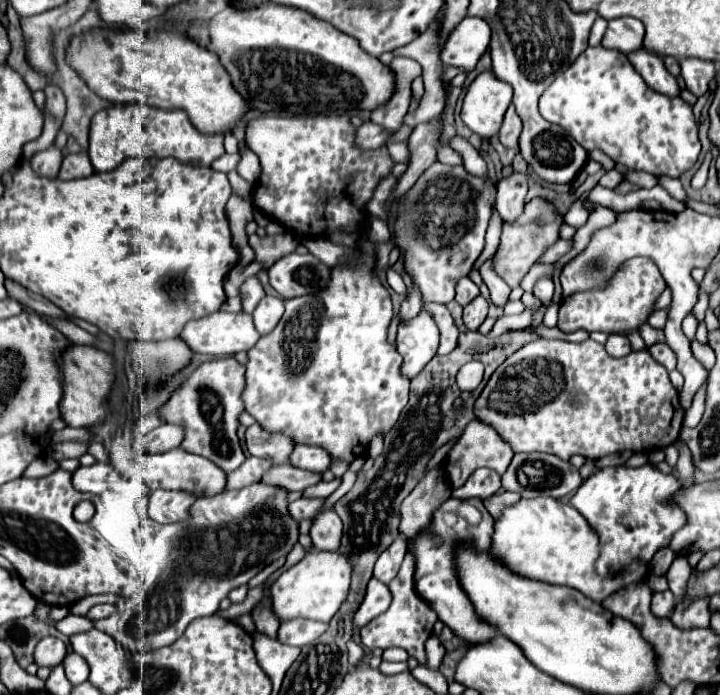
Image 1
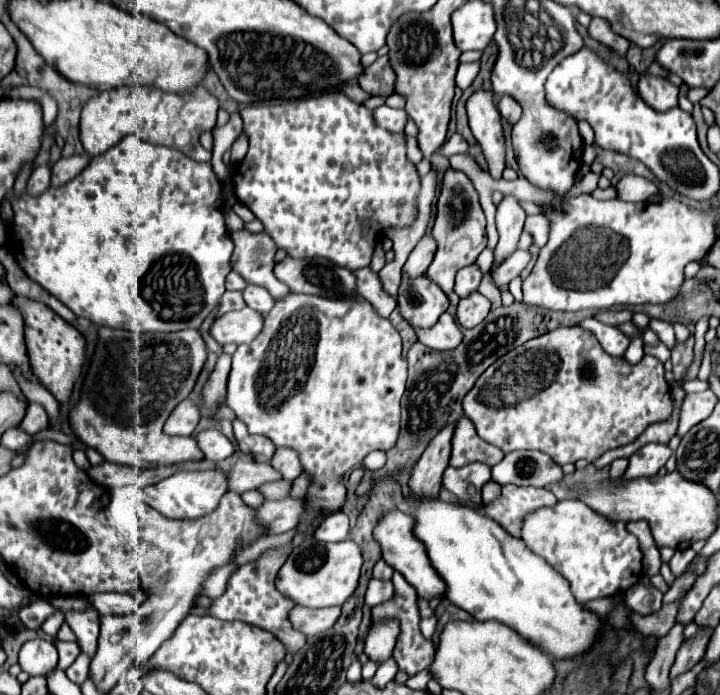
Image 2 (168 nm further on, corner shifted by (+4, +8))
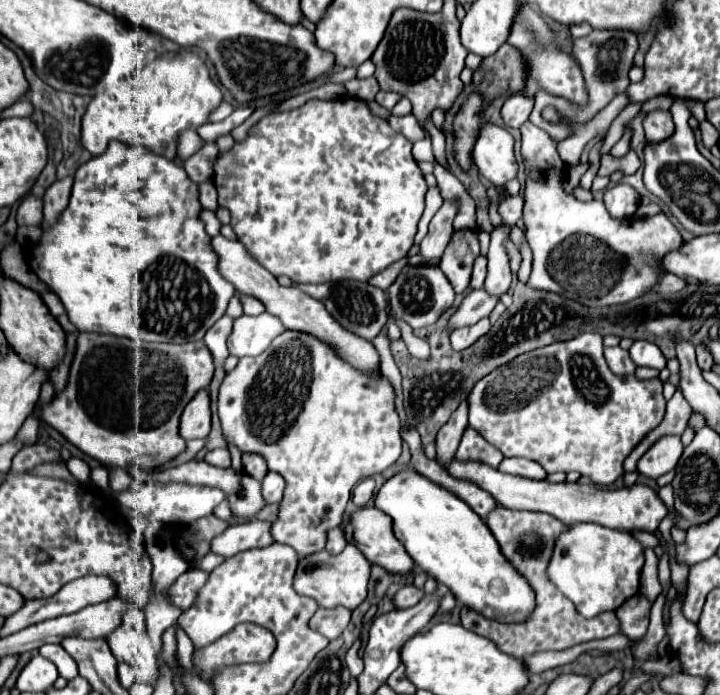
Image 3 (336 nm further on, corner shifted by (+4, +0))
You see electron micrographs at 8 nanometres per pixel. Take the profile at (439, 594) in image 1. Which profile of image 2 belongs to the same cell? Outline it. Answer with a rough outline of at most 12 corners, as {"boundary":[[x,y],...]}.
{"boundary":[[389,511],[375,527],[383,559],[421,599],[445,597],[413,533],[413,515]]}

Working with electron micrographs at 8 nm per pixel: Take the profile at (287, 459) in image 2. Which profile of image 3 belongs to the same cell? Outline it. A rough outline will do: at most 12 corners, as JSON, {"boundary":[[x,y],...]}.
{"boundary":[[277,473],[261,481],[265,503],[279,503],[285,481]]}

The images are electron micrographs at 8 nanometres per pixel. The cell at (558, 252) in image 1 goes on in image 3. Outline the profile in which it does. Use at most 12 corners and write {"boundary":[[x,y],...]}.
{"boundary":[[483,289],[469,291],[447,321],[447,331],[487,317],[497,301]]}

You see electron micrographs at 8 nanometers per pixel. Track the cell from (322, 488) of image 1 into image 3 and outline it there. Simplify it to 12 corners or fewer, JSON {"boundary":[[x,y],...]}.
{"boundary":[[243,475],[237,495],[227,497],[231,513],[255,515],[265,507],[261,483]]}

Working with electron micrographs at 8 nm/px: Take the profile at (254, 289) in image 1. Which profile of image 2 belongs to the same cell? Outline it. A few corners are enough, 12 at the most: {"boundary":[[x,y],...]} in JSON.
{"boundary":[[225,291],[221,297],[219,315],[243,309],[241,291]]}

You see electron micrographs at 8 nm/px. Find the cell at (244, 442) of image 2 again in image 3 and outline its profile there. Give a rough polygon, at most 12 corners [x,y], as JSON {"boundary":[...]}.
{"boundary":[[255,453],[241,457],[243,471],[261,481],[267,475],[267,463]]}

